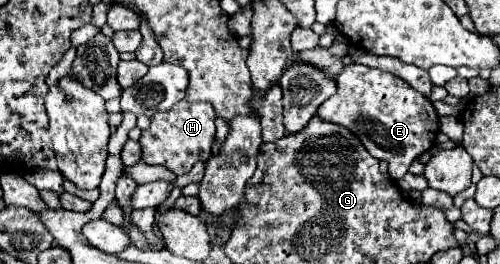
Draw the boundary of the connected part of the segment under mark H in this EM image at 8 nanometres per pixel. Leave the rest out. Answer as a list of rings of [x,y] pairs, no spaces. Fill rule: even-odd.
[[[177,102],[171,110],[159,112],[151,118],[149,130],[139,138],[142,160],[149,165],[167,166],[177,176],[187,174],[197,160],[207,160],[211,156],[211,147],[215,138],[215,112],[207,102],[187,104]]]

